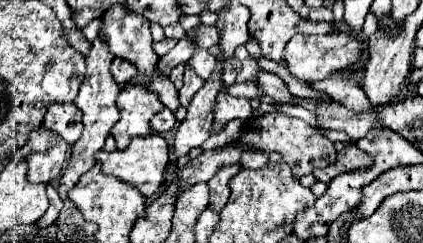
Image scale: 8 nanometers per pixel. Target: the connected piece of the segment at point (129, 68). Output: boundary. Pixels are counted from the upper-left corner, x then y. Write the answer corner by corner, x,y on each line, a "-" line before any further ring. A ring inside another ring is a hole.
114,57
114,61
112,61
112,75
114,75
116,83
128,83
132,77
138,75
138,69
136,69
136,65
132,61

